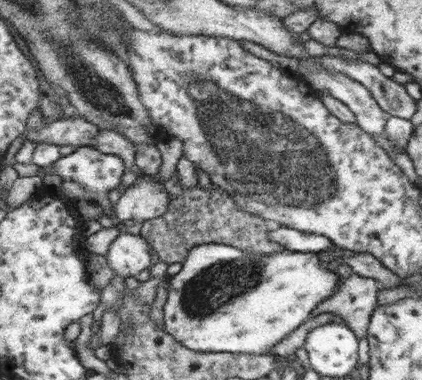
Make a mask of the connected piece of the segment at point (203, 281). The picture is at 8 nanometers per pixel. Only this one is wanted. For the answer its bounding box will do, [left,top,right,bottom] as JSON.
[164,244,342,354]

